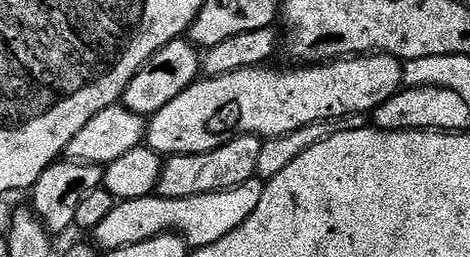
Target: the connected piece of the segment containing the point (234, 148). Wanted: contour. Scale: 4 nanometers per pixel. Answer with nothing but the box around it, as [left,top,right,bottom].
[156,135,262,199]

